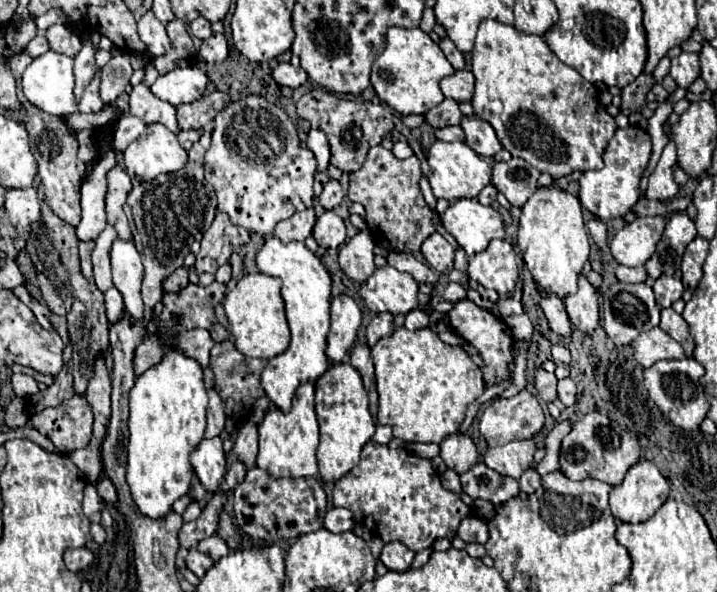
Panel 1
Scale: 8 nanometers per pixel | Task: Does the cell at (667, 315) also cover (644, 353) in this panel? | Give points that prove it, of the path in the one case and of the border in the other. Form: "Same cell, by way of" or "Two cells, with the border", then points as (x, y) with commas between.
Two cells, with the border (659, 326), (665, 333), (668, 333), (683, 346), (686, 356)

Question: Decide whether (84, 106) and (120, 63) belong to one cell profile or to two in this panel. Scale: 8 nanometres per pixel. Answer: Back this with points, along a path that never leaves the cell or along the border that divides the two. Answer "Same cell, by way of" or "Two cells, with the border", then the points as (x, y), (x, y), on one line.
Two cells, with the border (100, 69), (102, 71), (100, 94), (103, 103), (106, 103), (106, 105)

